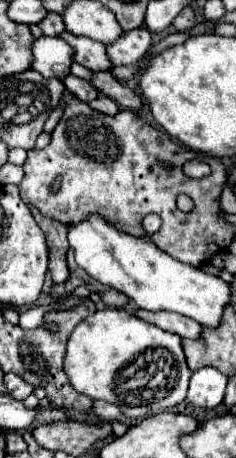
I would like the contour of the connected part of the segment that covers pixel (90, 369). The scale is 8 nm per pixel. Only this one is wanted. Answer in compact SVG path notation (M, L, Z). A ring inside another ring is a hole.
M106 308L106 310L98 310L92 316L88 316L86 320L82 320L74 332L70 334L70 340L66 344L66 356L64 356L64 372L72 384L72 388L84 396L90 396L92 400L104 400L110 404L116 404L124 416L128 418L146 418L152 414L160 414L168 408L172 408L174 404L182 402L186 396L190 380L190 368L186 363L186 358L181 345L181 337L174 332L166 332L154 324L148 324L132 314L128 314L126 310L114 310L114 308ZM146 352L166 352L166 360L168 360L168 352L170 352L174 360L170 360L170 364L174 364L174 392L140 392L140 396L136 398L136 410L138 414L134 414L134 392L124 392L124 386L118 384L118 392L114 392L114 374L118 370L124 368L124 364L130 364L136 360L136 356L146 356Z

